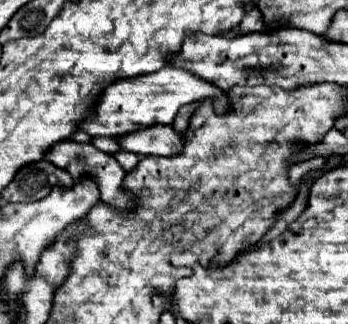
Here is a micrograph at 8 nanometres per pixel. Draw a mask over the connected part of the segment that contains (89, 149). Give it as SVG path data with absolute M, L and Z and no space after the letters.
M56 142L44 152L44 160L68 170L72 178L80 174L92 174L100 182L100 200L112 202L112 206L124 206L120 198L120 182L126 170L114 160L112 154L106 154L92 144L78 142Z

